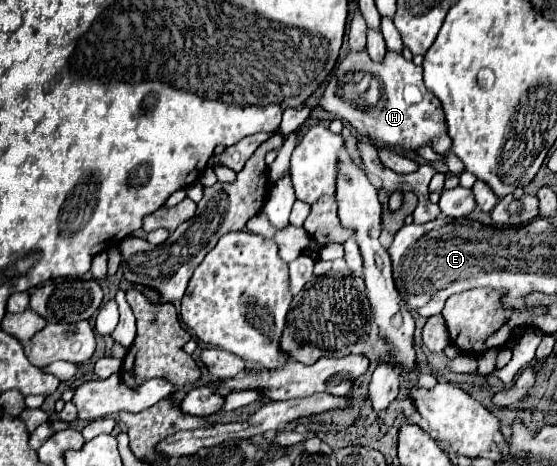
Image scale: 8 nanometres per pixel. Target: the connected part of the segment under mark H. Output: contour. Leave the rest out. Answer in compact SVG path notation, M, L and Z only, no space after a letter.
M350 52L332 72L320 106L350 122L362 136L378 140L400 152L416 152L430 146L434 152L448 152L446 118L442 104L422 82L422 66L388 52L382 62L372 62L366 52Z

